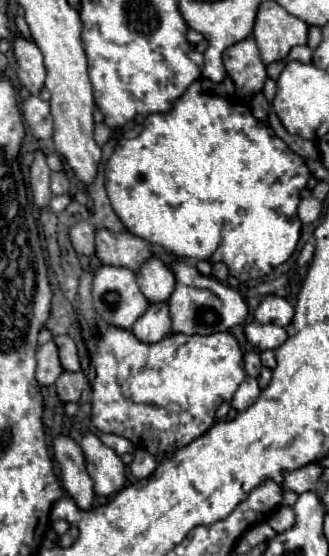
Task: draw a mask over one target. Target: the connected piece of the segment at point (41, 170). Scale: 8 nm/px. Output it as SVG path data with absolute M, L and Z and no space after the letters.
M40 149L34 151L34 161L30 165L30 185L32 185L34 203L38 207L48 207L48 203L50 203L50 169L48 169L46 157Z

